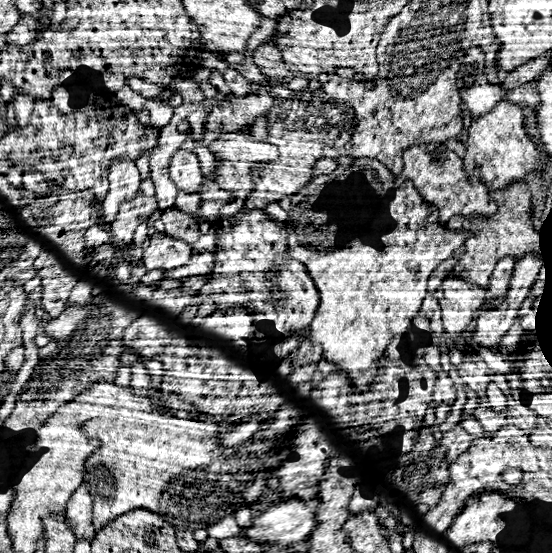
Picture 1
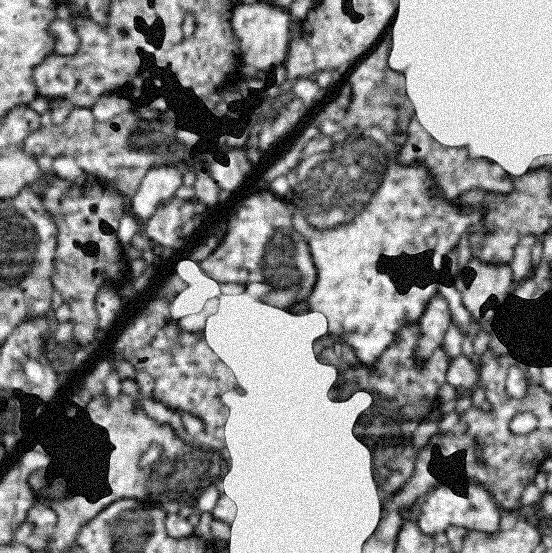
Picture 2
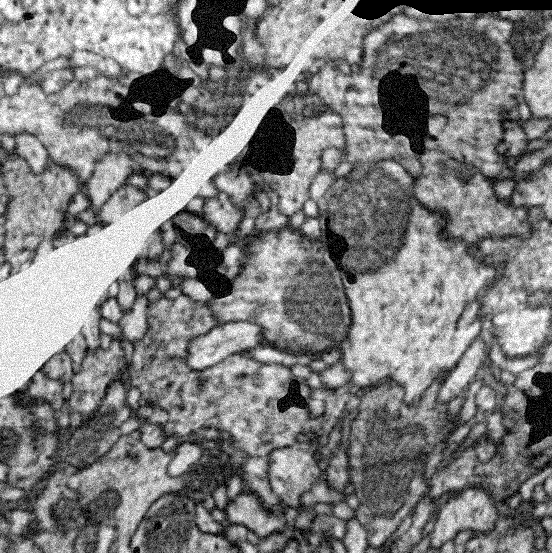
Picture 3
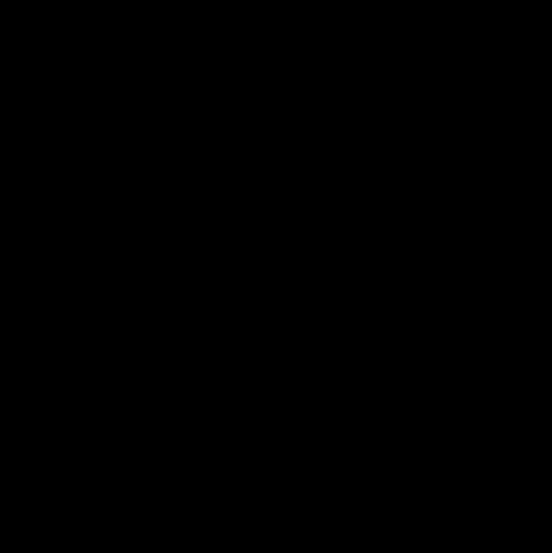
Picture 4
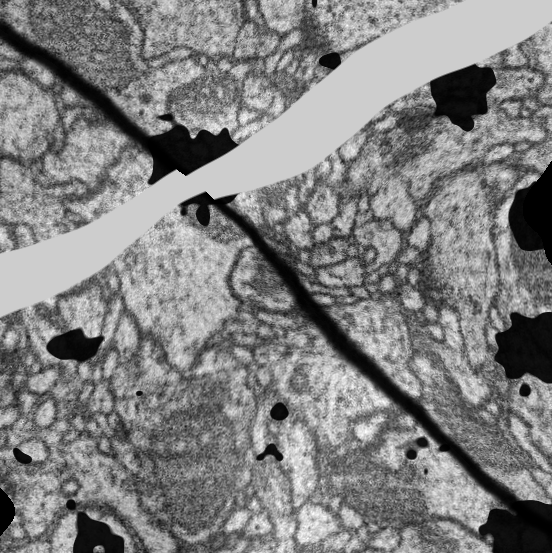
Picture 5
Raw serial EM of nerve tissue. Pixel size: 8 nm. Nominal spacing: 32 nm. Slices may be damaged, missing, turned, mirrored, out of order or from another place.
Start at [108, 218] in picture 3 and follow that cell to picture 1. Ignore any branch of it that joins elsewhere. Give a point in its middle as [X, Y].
[129, 217]

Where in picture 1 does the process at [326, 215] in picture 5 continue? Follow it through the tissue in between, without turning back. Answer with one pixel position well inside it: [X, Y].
[184, 167]

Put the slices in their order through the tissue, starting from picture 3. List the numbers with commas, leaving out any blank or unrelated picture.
3, 2, 5, 1

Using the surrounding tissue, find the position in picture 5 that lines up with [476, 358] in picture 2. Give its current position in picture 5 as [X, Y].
[89, 389]

